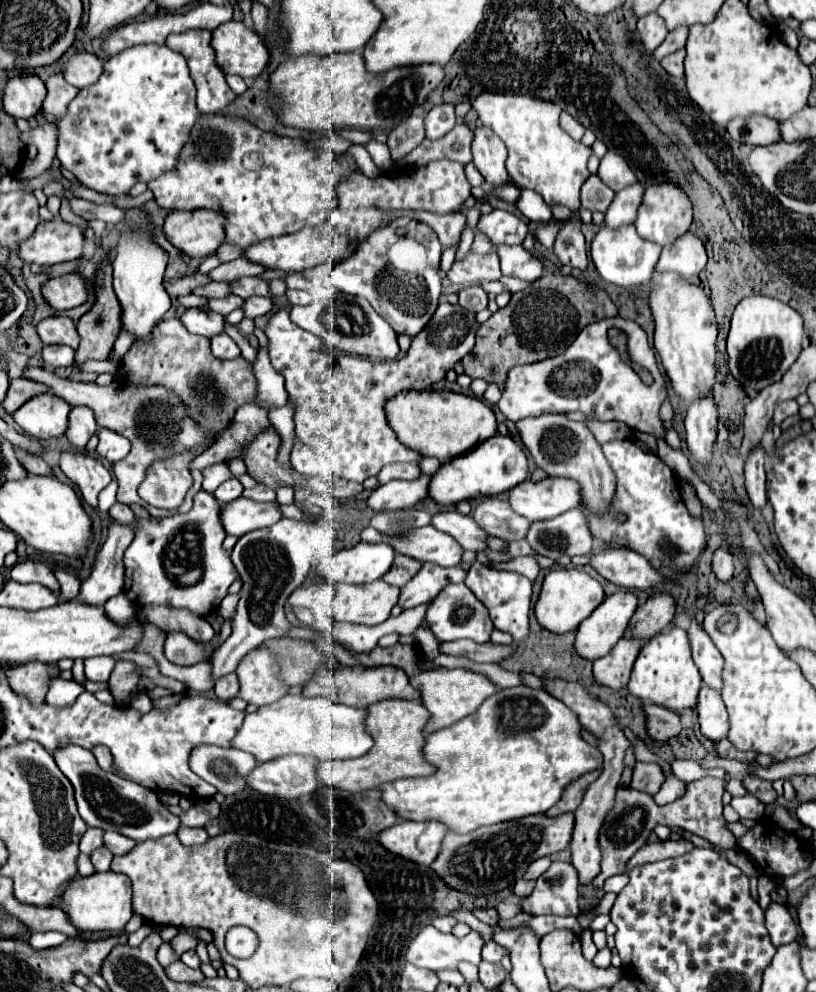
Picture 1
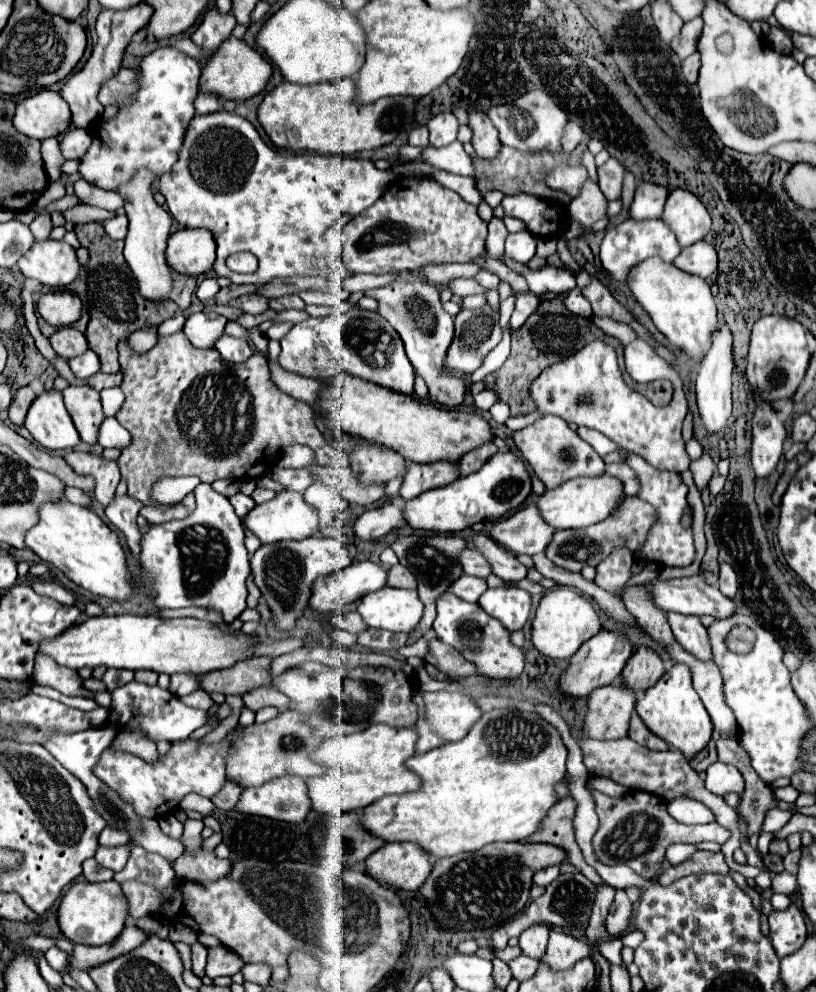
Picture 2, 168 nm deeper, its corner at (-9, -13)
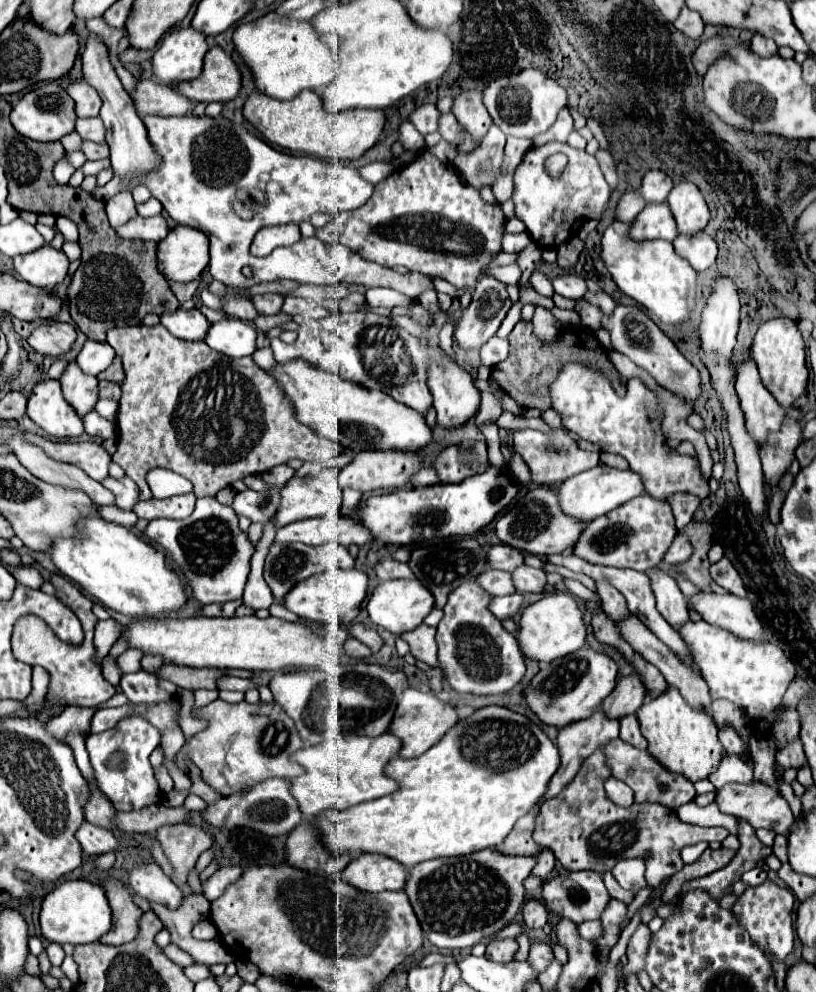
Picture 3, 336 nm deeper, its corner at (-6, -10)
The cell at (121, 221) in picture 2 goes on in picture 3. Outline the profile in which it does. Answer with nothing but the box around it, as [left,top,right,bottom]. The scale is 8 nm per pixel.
[114,215,168,241]

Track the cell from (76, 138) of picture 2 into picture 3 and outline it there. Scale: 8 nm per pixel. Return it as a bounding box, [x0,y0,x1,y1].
[80,141,108,161]

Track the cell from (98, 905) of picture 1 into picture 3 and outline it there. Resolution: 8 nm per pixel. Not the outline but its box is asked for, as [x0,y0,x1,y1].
[40,879,112,945]

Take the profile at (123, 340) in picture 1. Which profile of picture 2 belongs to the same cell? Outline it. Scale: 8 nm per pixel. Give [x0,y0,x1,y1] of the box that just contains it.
[158,312,185,336]

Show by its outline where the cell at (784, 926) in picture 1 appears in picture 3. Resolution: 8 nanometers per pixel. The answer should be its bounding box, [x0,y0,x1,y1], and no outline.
[732,879,796,959]

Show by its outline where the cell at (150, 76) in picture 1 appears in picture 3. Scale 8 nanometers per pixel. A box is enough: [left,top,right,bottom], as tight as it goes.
[152,27,208,87]

